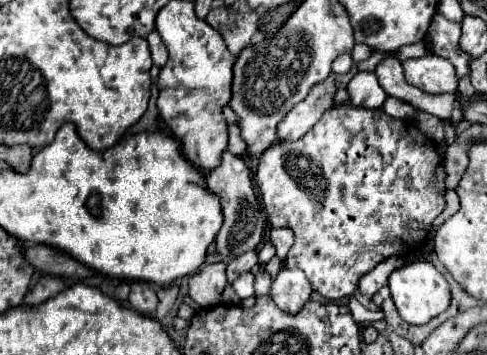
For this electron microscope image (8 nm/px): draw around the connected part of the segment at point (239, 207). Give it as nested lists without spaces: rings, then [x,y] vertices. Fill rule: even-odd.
[[[225,151],[221,155],[221,163],[213,171],[207,173],[207,187],[213,189],[213,193],[219,195],[223,215],[225,215],[223,227],[217,233],[217,239],[215,239],[217,251],[221,255],[237,257],[239,253],[245,253],[247,249],[255,249],[261,243],[261,239],[267,231],[267,217],[265,217],[265,211],[259,205],[259,199],[253,191],[251,175],[249,175],[249,169],[247,169],[245,161],[237,155],[233,155],[233,153]]]

